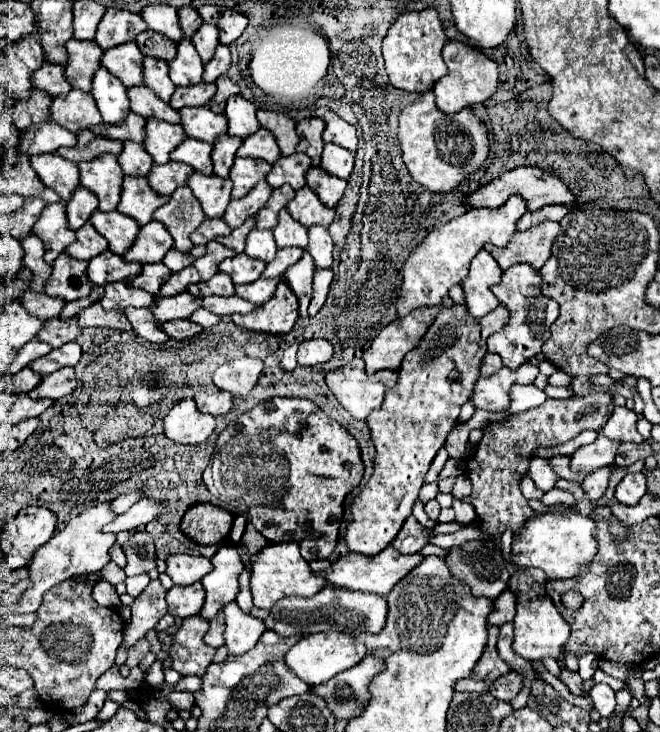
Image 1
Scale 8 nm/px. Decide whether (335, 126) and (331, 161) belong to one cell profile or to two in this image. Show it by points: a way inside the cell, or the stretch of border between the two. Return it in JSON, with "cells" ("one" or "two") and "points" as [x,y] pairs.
{"cells":"two","points":[[325,143],[338,144],[338,146],[341,146],[342,148],[347,148],[348,150],[350,150],[350,152],[355,153]]}

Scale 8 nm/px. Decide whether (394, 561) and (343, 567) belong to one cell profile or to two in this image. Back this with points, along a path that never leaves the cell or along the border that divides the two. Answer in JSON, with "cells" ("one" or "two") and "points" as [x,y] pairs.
{"cells":"one","points":[[369,568]]}

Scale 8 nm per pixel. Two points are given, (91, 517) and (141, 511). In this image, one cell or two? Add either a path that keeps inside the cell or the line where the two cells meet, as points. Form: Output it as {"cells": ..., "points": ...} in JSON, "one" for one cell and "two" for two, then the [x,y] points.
{"cells":"two","points":[[116,535],[112,533],[102,532],[102,528],[105,527],[106,524],[109,524],[112,520],[114,520],[114,518],[117,515]]}

